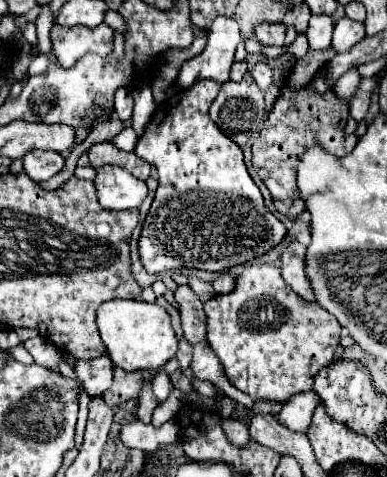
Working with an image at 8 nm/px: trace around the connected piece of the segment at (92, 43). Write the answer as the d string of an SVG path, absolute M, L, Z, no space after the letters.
M101 23L95 29L75 25L75 27L51 27L53 57L61 67L71 67L81 57L95 53L107 57L113 51L113 29L107 23Z

